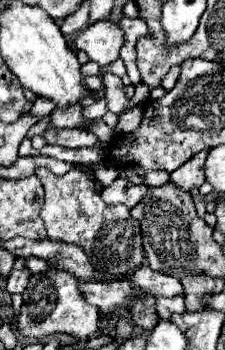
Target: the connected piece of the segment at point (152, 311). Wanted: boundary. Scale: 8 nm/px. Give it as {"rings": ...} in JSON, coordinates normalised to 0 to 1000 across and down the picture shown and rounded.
{"rings":[[[658,843],[622,849],[622,860],[604,860],[604,871],[578,871],[578,894],[587,894],[587,917],[640,940],[676,940],[711,911],[693,894],[684,849],[658,849]]]}

